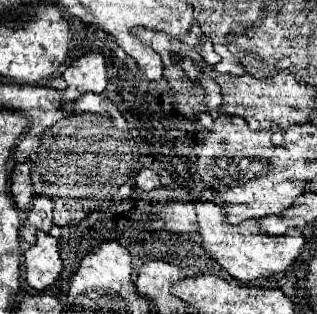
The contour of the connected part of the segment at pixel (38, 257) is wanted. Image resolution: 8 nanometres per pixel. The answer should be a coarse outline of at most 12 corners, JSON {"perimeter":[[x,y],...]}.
{"perimeter":[[38,240],[24,252],[26,282],[44,290],[62,272],[58,242]]}

